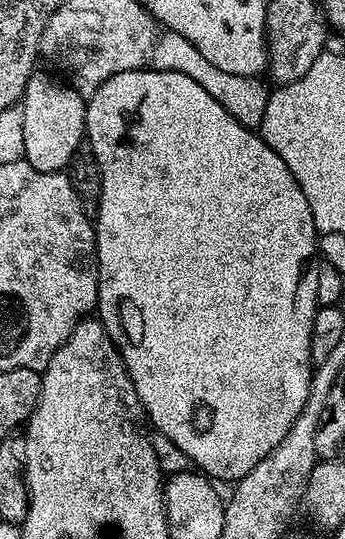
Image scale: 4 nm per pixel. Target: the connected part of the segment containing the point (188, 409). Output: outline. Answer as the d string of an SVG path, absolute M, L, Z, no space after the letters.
M151 68L118 72L90 95L86 108L83 95L59 77L56 78L36 70L27 80L22 99L24 160L40 172L59 173L67 167L74 152L83 143L84 130L88 133L86 145L92 149L102 180L100 209L94 218L98 320L106 328L116 351L126 364L149 423L159 433L174 440L174 444L186 452L189 463L197 471L212 480L221 478L224 482L235 484L278 448L290 432L295 418L302 412L310 392L314 369L310 340L318 309L318 269L312 266L312 257L318 254L318 231L310 204L306 204L306 196L298 180L290 176L290 168L282 164L282 156L265 144L255 129L238 124L238 120L234 120L234 116L230 116L230 112L226 112L226 108L222 108L222 104L218 104L218 100L214 100L206 88L202 88L202 84L190 80L190 76L182 76L182 72Z

